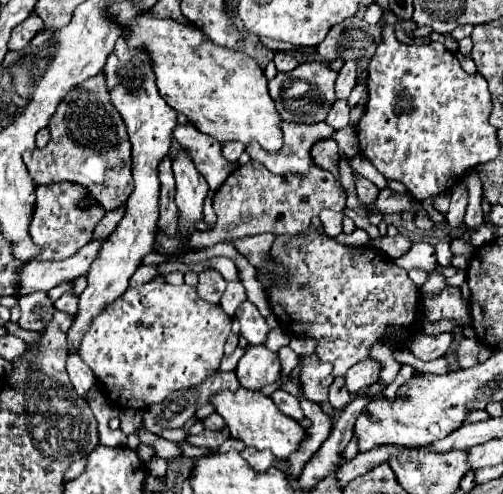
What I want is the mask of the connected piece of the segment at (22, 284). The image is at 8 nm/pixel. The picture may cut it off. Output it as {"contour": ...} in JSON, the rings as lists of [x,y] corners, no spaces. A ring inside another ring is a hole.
{"contour":[[[90,241],[64,261],[30,261],[28,265],[22,265],[16,281],[16,297],[30,295],[34,291],[50,291],[60,283],[86,275],[92,261],[96,259],[96,253],[100,251],[100,245],[102,241]]]}

